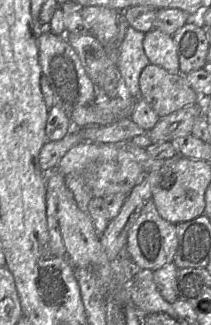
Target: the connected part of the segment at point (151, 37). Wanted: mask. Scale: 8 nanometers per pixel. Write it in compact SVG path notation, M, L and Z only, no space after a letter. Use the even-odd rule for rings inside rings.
M153 28L145 33L143 49L151 64L171 73L180 72L177 46L172 36Z

